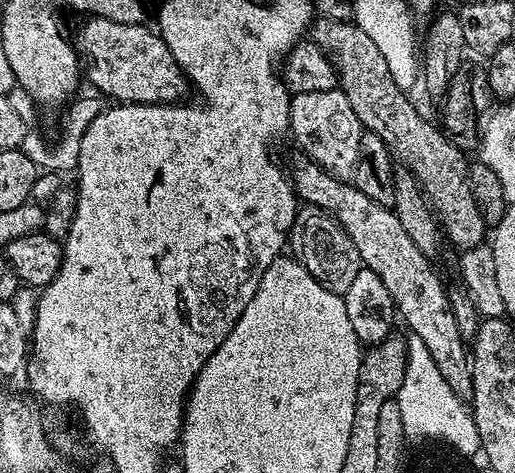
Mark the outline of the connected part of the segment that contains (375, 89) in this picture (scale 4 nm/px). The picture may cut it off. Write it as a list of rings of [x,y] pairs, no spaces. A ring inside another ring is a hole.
[[[316,19],[313,24],[314,32],[314,43],[331,57],[331,62],[337,69],[338,83],[345,98],[349,98],[349,106],[353,106],[353,114],[357,114],[366,131],[384,140],[385,147],[397,157],[398,163],[409,166],[409,170],[419,181],[419,187],[423,189],[450,243],[452,240],[461,250],[475,248],[484,243],[489,236],[489,226],[473,198],[469,163],[467,164],[466,158],[463,157],[462,150],[455,145],[458,143],[448,139],[438,127],[430,128],[423,121],[422,114],[415,109],[414,102],[410,100],[412,97],[401,91],[397,82],[393,82],[393,74],[389,74],[389,66],[385,63],[381,50],[377,50],[377,42],[373,42],[373,38],[369,38],[369,34],[365,34],[365,30],[361,30],[358,24],[345,20]]]

